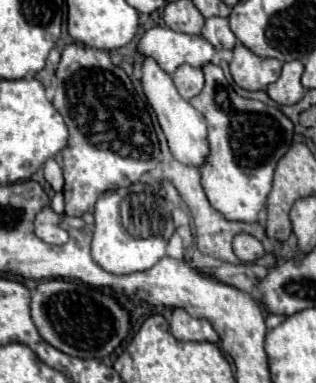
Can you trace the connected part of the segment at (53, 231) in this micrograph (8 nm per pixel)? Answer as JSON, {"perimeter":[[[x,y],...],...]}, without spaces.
{"perimeter":[[[84,44],[64,48],[56,70],[54,106],[68,126],[68,146],[54,158],[64,172],[66,208],[64,214],[42,210],[36,216],[34,232],[42,242],[60,246],[68,240],[68,232],[58,226],[62,218],[94,212],[100,194],[138,182],[142,174],[160,164],[160,146],[146,104],[136,98],[132,80],[112,64],[104,50]]]}

